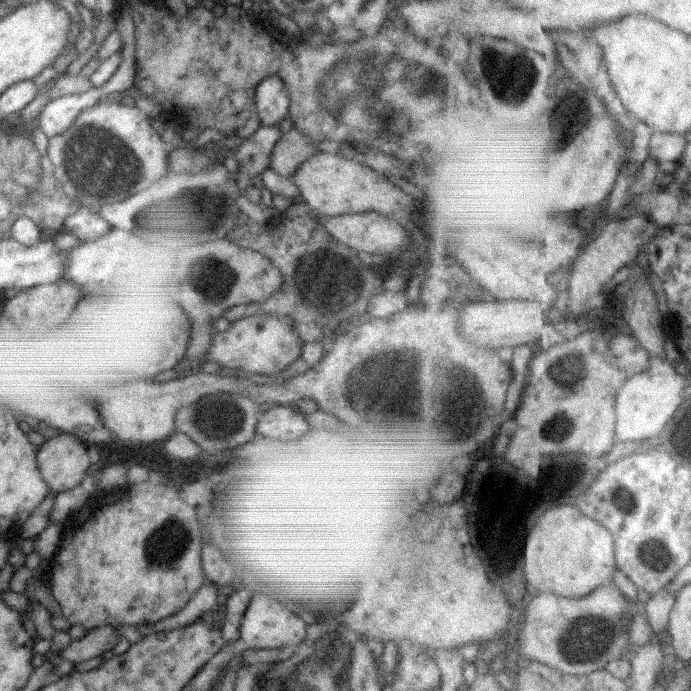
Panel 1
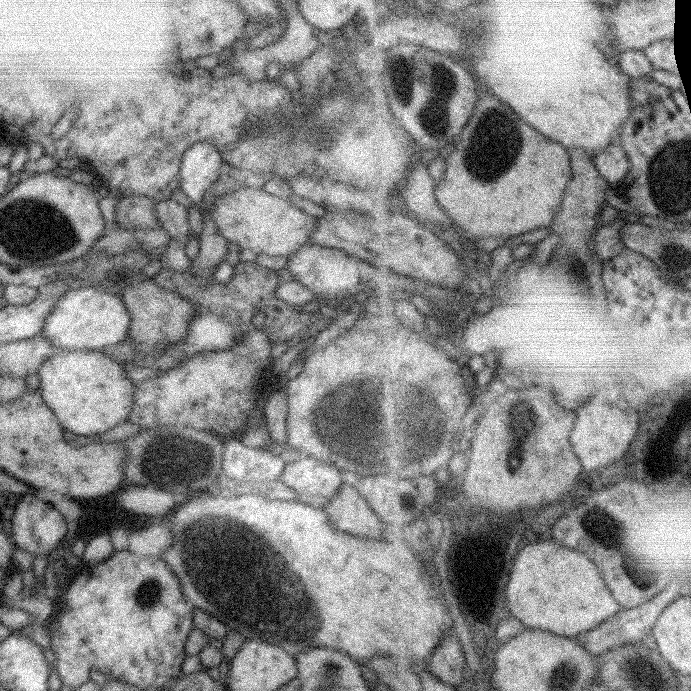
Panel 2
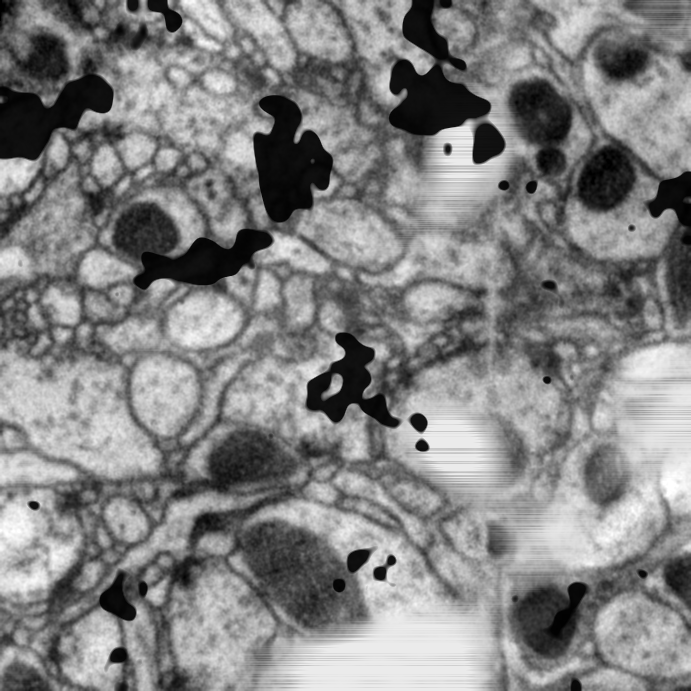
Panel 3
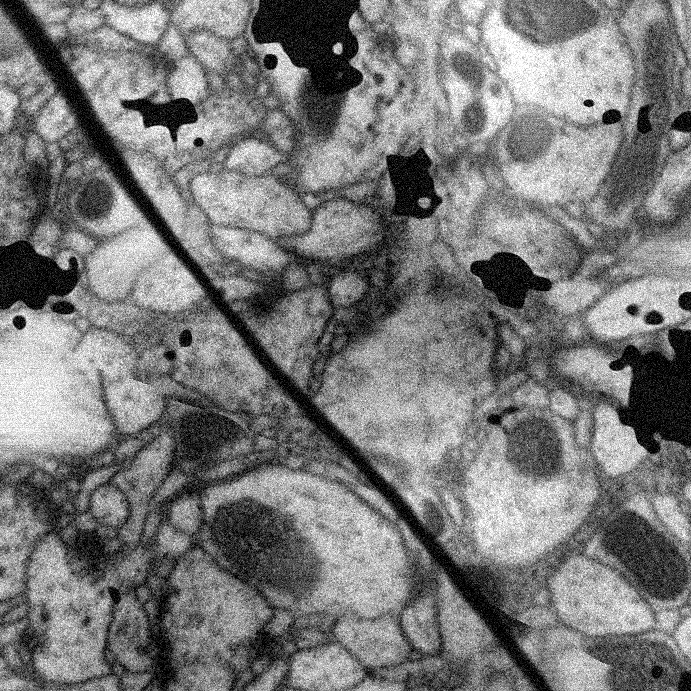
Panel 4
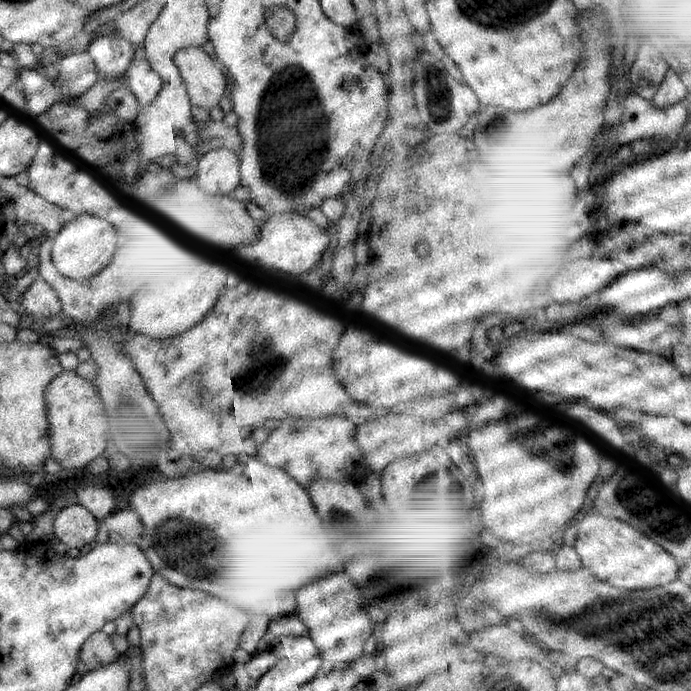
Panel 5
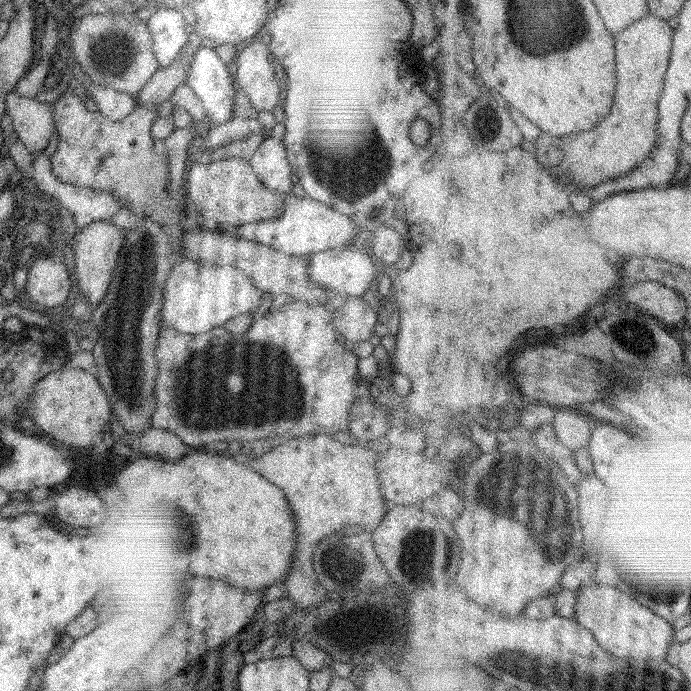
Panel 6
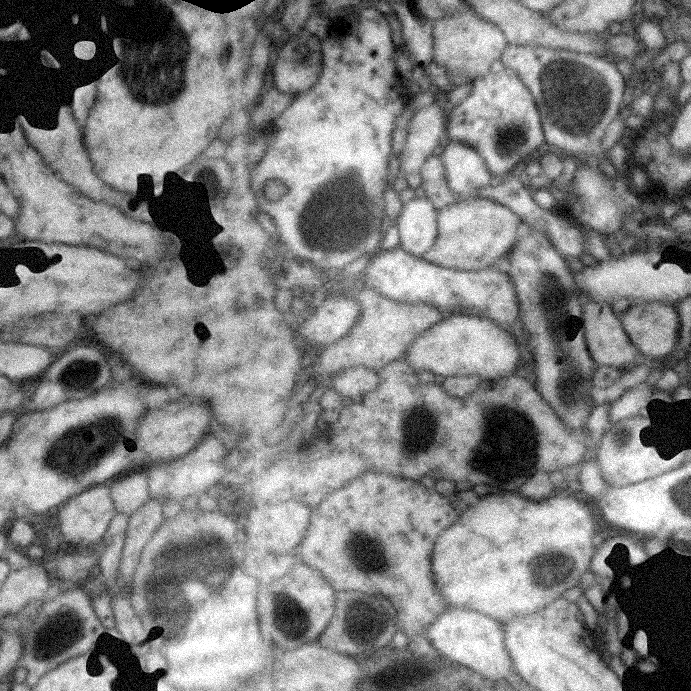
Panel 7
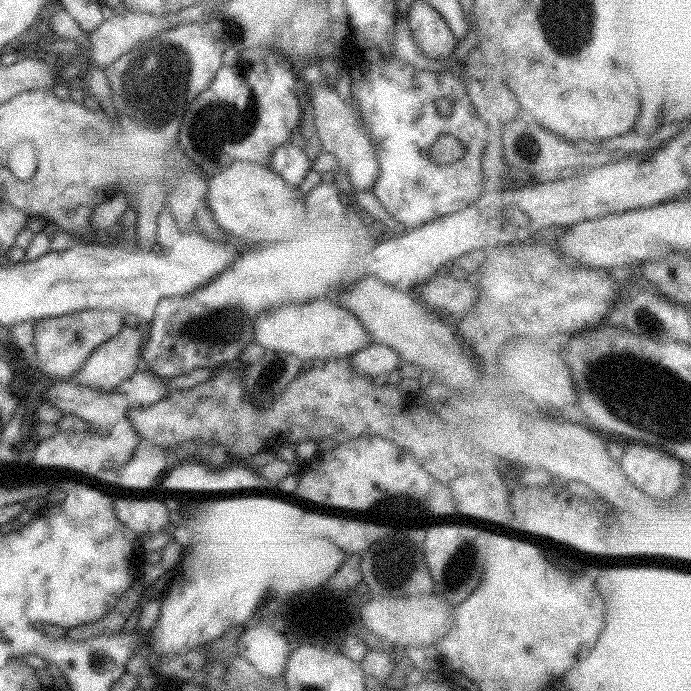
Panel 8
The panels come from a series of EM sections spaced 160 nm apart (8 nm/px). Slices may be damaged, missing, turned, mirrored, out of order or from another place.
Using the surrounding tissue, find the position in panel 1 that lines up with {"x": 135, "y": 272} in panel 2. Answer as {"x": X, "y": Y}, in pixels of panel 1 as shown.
{"x": 191, "y": 219}

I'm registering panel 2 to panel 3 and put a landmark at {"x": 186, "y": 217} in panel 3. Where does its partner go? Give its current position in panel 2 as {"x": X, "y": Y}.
{"x": 70, "y": 217}

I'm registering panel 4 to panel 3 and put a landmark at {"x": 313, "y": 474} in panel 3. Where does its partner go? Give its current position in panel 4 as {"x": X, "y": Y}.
{"x": 277, "y": 432}

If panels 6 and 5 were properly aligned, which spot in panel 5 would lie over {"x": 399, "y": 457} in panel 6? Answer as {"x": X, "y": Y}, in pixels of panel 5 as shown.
{"x": 394, "y": 416}

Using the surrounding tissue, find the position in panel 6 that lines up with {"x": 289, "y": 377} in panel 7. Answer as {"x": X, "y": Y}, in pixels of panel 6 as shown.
{"x": 408, "y": 323}

